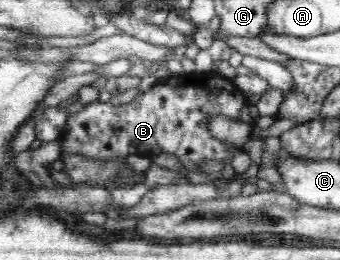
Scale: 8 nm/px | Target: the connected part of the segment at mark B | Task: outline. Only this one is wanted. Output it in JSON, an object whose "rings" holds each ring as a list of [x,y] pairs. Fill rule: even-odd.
{"rings":[[[211,71],[181,73],[180,75],[168,75],[162,81],[158,81],[151,88],[146,88],[142,93],[135,96],[133,102],[129,104],[121,104],[121,106],[113,106],[113,104],[101,104],[99,100],[89,103],[83,110],[76,111],[71,114],[71,120],[67,128],[69,134],[65,138],[65,146],[63,146],[63,154],[73,154],[73,156],[82,156],[86,160],[94,160],[99,164],[107,164],[100,162],[105,158],[127,158],[129,154],[175,154],[185,168],[193,170],[197,166],[197,162],[207,162],[207,160],[217,160],[217,162],[229,162],[233,160],[229,154],[229,148],[233,148],[231,144],[227,144],[227,139],[215,138],[209,131],[209,124],[215,118],[226,118],[231,122],[236,122],[239,118],[241,108],[247,104],[247,100],[243,98],[241,90],[237,90],[235,86],[229,84],[219,84],[219,73]]]}

